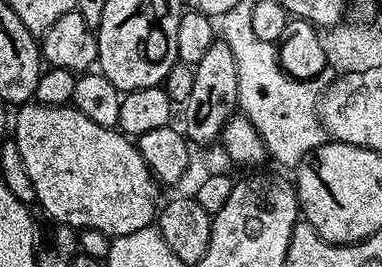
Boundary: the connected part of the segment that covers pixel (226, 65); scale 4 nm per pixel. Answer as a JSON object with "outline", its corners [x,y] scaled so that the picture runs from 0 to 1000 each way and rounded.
{"outline":[[[571,146],[550,161],[539,206],[518,221],[508,251],[508,330],[497,371],[479,397],[482,468],[495,532],[545,543],[579,509],[584,483],[620,419],[623,382],[623,247],[613,240],[613,202],[586,150]]]}

